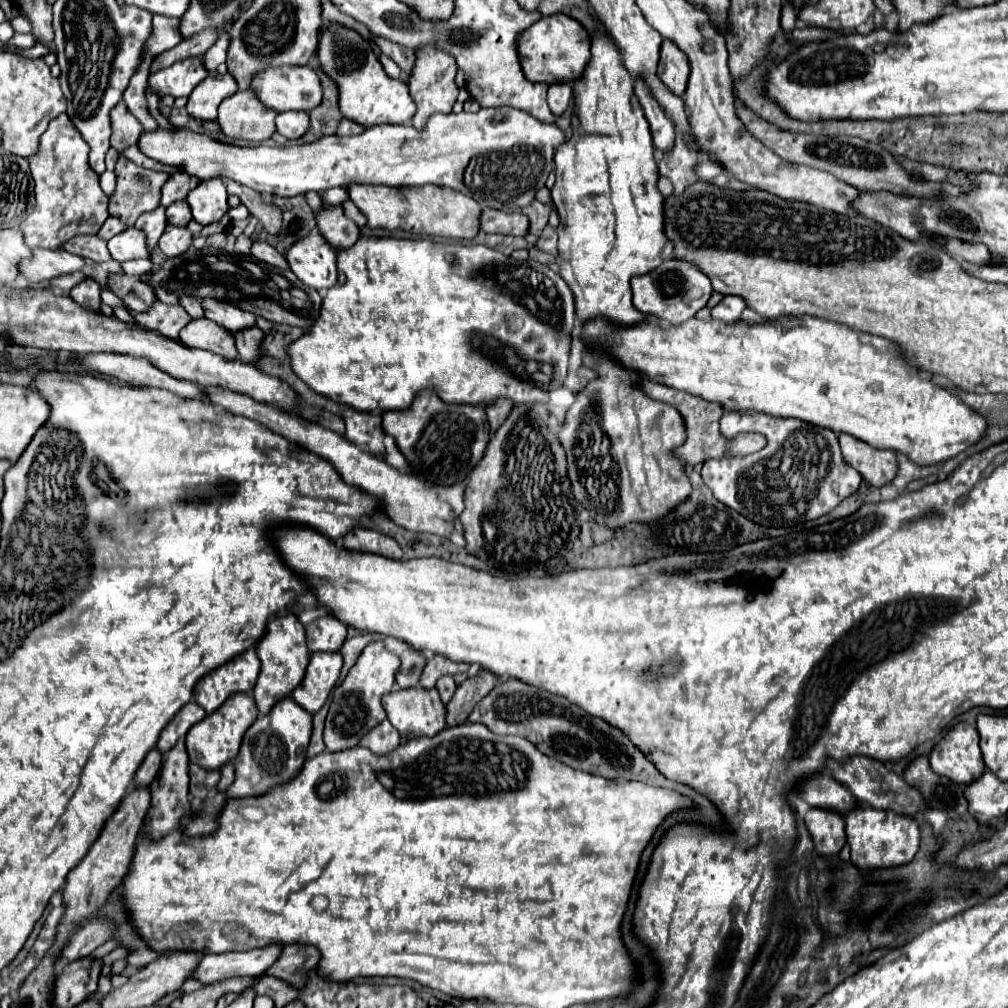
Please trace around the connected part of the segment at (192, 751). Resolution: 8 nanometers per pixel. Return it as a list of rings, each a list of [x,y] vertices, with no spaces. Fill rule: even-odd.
[[[247,692],[231,694],[223,702],[221,708],[217,708],[213,714],[205,716],[201,722],[197,722],[197,726],[193,726],[193,730],[189,730],[189,734],[185,738],[189,760],[193,764],[205,766],[209,770],[221,768],[225,762],[231,762],[237,756],[245,730],[255,722],[255,718],[257,718],[257,706],[253,702],[253,696]]]

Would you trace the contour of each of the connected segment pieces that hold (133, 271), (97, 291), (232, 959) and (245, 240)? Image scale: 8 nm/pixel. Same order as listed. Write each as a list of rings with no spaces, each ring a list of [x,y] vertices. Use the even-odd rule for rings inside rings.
[[[136,259],[121,263],[121,267],[124,273],[130,275],[139,275],[159,269],[155,266],[150,259]]]
[[[85,280],[77,284],[75,288],[71,288],[69,296],[85,310],[91,310],[91,312],[101,310],[101,288],[95,280]]]
[[[267,944],[265,948],[255,948],[249,952],[225,952],[225,954],[205,954],[193,978],[203,984],[213,984],[223,978],[233,976],[263,976],[273,962],[281,956],[281,944]]]
[[[245,234],[237,236],[237,240],[235,240],[235,250],[237,250],[239,254],[251,256],[251,246],[253,246],[253,240],[251,240],[249,236],[245,236]]]

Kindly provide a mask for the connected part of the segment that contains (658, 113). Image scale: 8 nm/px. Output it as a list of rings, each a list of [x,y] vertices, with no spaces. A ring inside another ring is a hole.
[[[637,78],[635,82],[635,94],[643,106],[645,118],[651,126],[651,136],[653,136],[653,144],[659,152],[667,154],[673,150],[675,146],[675,128],[673,122],[665,116],[665,112],[661,110],[661,106],[657,104],[657,100],[649,94],[649,88]]]

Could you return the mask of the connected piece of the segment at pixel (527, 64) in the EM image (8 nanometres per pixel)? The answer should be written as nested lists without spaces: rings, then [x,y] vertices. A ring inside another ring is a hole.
[[[565,14],[543,16],[529,30],[525,30],[525,34],[521,34],[519,58],[521,58],[525,78],[529,78],[531,82],[545,82],[545,84],[575,82],[583,76],[591,60],[591,36],[571,16]]]

